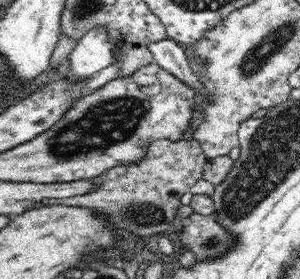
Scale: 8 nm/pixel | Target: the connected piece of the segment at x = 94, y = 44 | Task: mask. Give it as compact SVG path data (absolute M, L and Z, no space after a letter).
M104 26L89 30L68 54L68 63L59 72L70 82L86 80L113 62L114 44L108 38Z

